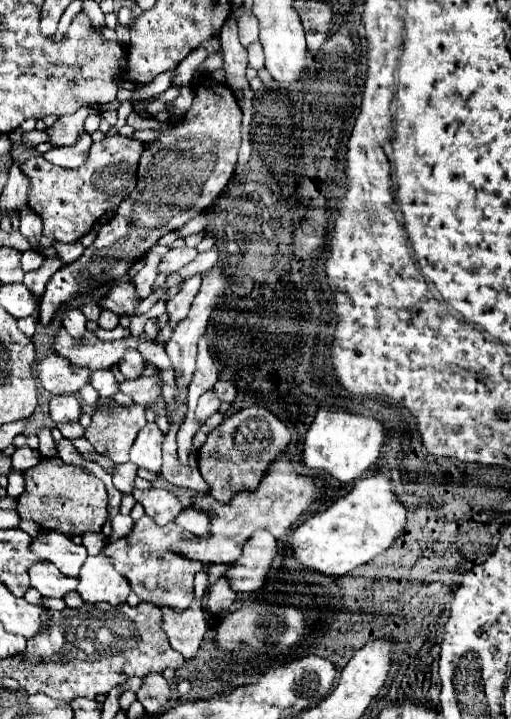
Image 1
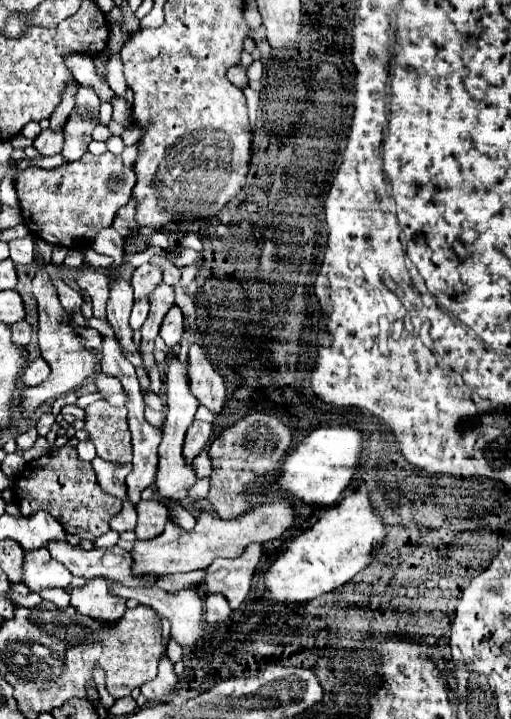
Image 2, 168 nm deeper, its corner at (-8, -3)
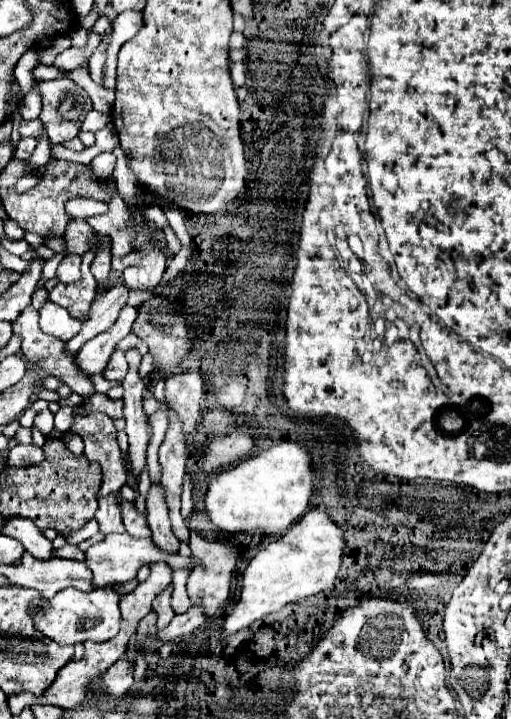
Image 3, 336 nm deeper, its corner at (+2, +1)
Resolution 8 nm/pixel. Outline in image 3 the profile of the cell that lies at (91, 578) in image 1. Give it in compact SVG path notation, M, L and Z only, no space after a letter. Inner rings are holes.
M97 588L97 590L91 590L91 592L61 590L55 598L49 600L47 608L39 600L33 602L31 614L33 614L33 620L35 620L35 628L61 646L87 642L87 640L105 642L105 640L111 640L113 636L117 636L117 630L121 628L119 596L115 594L113 588Z

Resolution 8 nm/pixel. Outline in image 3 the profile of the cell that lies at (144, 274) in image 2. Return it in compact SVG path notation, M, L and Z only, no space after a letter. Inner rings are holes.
M115 284L113 288L103 290L91 304L89 322L83 324L81 332L75 338L65 342L67 352L77 354L87 340L95 338L99 332L105 332L117 320L121 308L127 304L127 294L129 294L129 288L125 284Z

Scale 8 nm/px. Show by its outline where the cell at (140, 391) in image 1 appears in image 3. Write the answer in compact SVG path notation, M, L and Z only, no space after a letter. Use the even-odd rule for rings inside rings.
M27 306L17 320L13 320L13 332L21 334L23 336L23 344L21 344L21 350L23 354L29 358L31 364L35 364L37 368L41 368L45 374L51 374L51 376L57 376L59 380L63 380L73 392L77 392L79 396L83 396L85 400L89 396L95 394L95 388L93 388L93 378L85 378L85 374L81 374L81 370L77 370L75 366L75 358L77 354L65 354L65 342L51 336L51 334L45 334L41 328L39 328L39 312L33 308L33 306Z

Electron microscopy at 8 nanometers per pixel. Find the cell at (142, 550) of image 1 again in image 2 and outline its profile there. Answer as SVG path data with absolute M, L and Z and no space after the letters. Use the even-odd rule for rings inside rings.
M51 540L47 544L51 558L61 562L75 578L97 578L103 576L113 582L123 582L125 586L139 586L139 584L155 584L153 576L133 578L131 574L131 556L115 545L111 548L99 550L81 550L77 546L69 546L63 540Z

